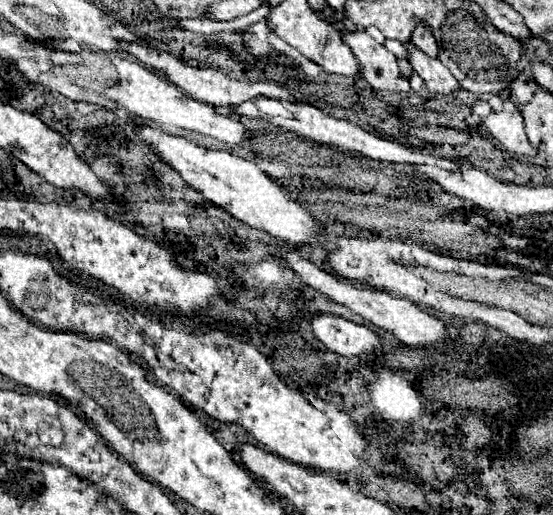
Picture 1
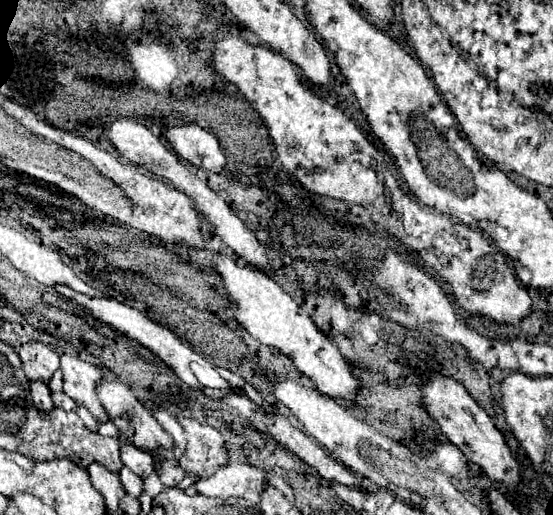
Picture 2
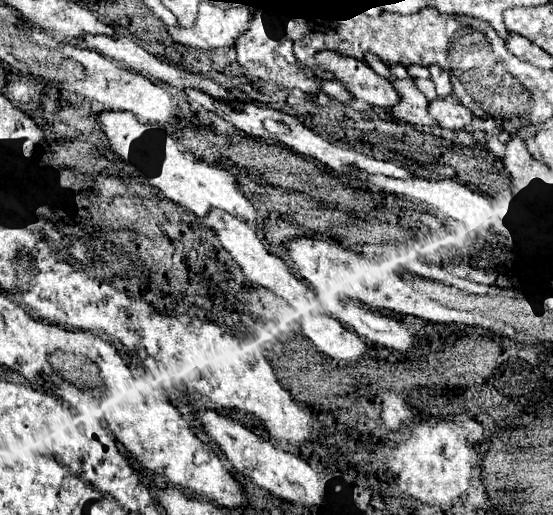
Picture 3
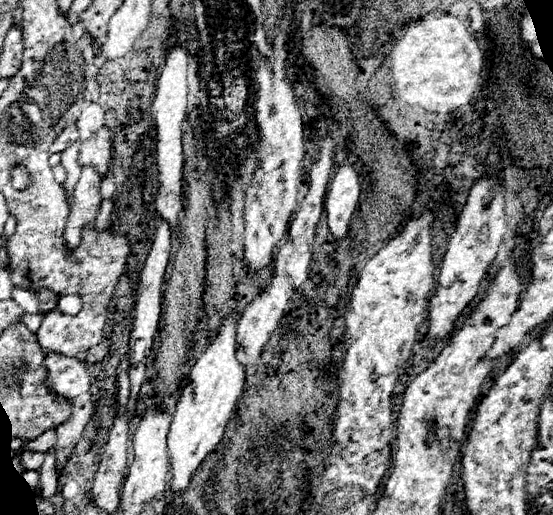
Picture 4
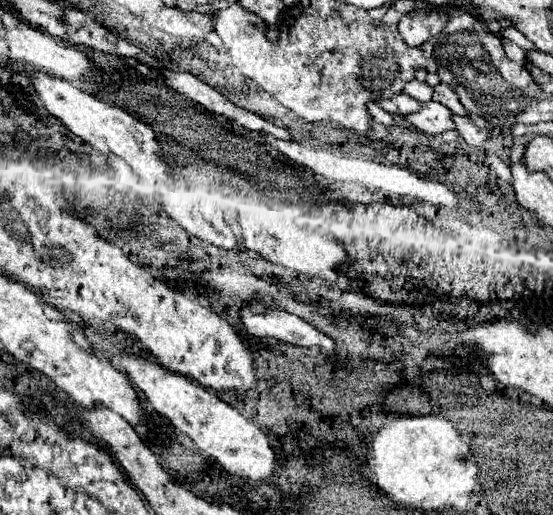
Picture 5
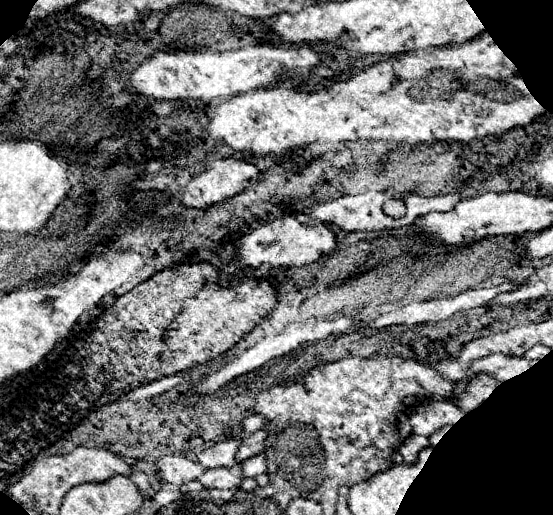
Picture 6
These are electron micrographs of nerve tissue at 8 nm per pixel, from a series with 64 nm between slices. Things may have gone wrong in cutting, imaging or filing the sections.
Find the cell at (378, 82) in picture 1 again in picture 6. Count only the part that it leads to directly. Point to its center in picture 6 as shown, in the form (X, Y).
(222, 453)

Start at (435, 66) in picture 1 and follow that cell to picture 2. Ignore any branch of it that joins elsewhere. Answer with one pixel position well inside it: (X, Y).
(38, 360)

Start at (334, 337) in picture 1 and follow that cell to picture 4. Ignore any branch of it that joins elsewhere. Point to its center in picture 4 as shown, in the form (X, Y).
(341, 200)

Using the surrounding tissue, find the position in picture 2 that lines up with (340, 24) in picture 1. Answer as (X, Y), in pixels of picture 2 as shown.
(119, 442)

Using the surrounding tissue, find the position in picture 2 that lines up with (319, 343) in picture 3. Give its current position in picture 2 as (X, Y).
(221, 151)

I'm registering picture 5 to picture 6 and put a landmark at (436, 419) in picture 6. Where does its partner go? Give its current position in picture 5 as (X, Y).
(255, 3)

